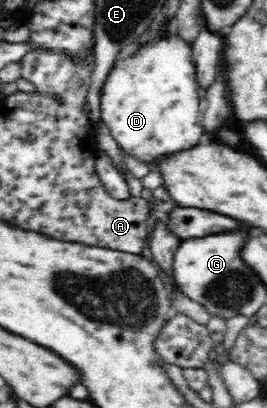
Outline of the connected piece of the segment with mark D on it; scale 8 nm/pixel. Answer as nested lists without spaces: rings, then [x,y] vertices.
[[[168,32],[158,36],[154,43],[138,43],[134,55],[124,59],[118,57],[111,66],[110,77],[100,96],[101,122],[108,126],[122,152],[134,156],[145,165],[147,160],[154,160],[155,157],[194,147],[203,134],[198,109],[198,105],[202,105],[203,101],[192,61],[192,48],[193,46],[189,42],[186,43],[178,33]]]

